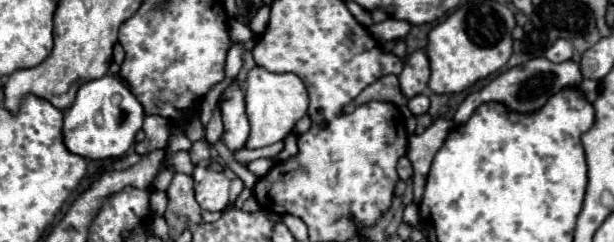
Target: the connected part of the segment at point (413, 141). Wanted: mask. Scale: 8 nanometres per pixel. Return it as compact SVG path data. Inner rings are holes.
M437 119L425 133L421 135L411 135L409 137L409 147L407 147L407 157L413 163L413 193L415 193L415 203L421 201L423 189L425 189L425 177L429 173L429 165L435 157L435 153L441 149L445 137L453 129L453 123L447 119Z

